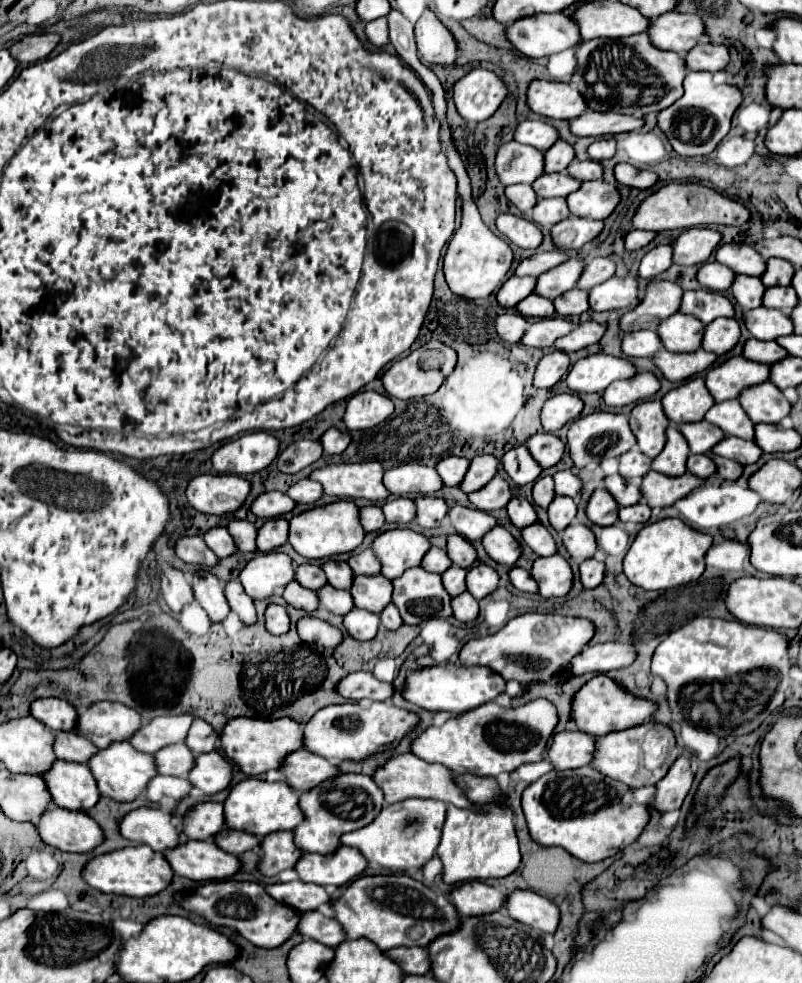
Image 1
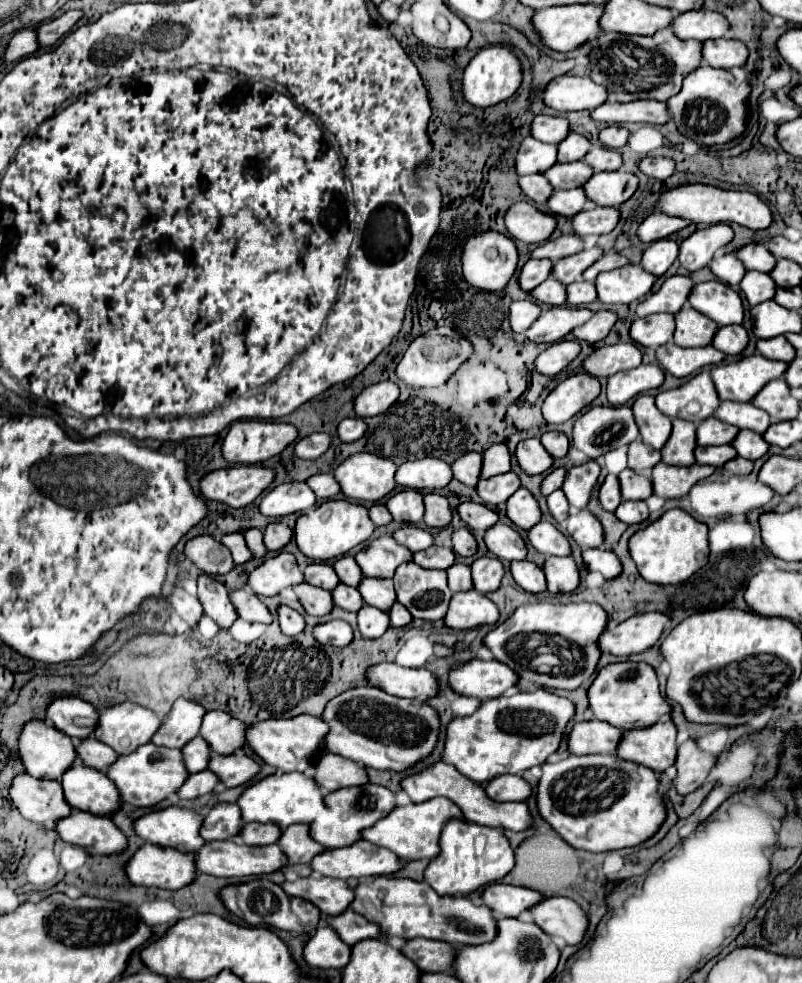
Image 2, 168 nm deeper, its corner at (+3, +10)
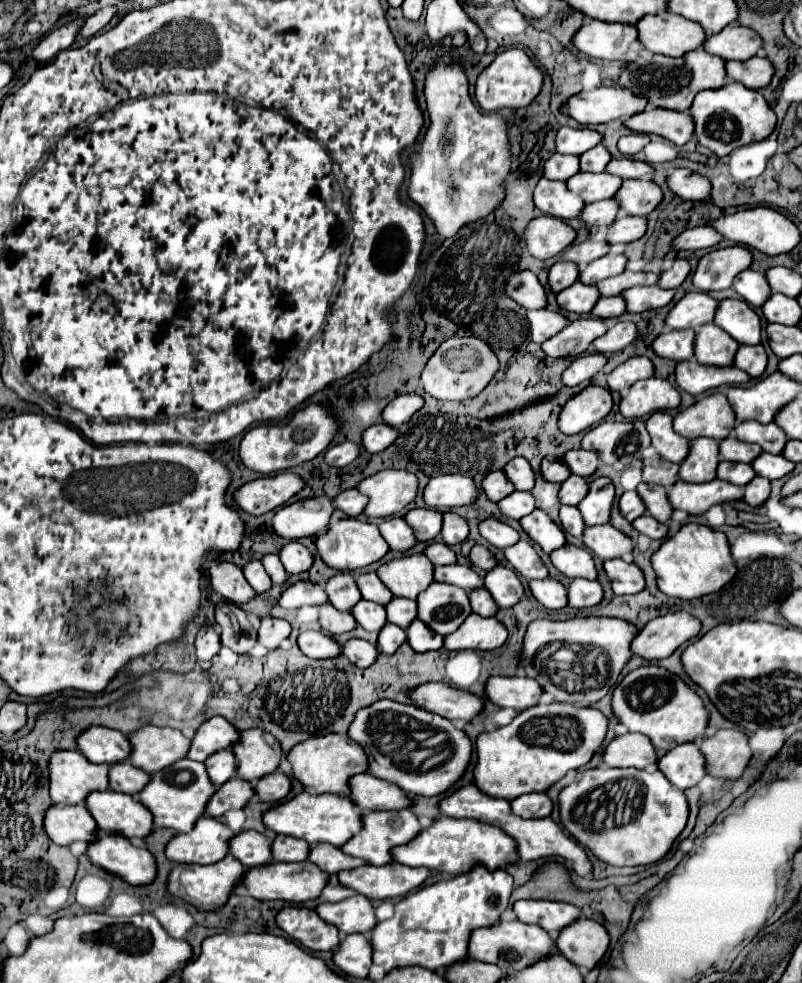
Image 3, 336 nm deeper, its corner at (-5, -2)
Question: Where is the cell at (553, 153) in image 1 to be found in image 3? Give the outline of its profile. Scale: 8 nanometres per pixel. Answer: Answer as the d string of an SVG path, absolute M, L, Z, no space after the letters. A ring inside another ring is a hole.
M598 144L596 148L590 148L588 152L580 154L578 158L580 158L580 168L584 172L604 172L606 164L612 160L610 152L602 144Z

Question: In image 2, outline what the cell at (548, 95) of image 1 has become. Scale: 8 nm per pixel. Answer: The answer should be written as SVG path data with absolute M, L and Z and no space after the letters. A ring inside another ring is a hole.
M558 76L544 92L544 102L558 112L594 110L602 106L606 98L608 90L604 86L582 76Z

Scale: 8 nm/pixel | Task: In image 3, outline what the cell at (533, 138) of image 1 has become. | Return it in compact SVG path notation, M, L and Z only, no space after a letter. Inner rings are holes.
M562 126L556 134L556 152L558 154L574 154L594 148L600 142L600 134L594 128L568 128Z

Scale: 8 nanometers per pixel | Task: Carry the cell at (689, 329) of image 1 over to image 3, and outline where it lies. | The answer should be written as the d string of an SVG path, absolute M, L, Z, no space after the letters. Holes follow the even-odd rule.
M704 324L696 332L694 340L694 358L700 364L712 364L712 366L732 366L732 358L738 350L736 340L728 336L728 332L720 332L716 324Z

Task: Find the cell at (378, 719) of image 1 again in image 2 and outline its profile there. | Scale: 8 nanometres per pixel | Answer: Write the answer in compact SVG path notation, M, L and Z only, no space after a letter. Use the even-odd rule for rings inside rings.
M368 686L352 688L332 698L322 714L322 720L332 728L326 740L328 752L376 770L410 770L414 764L426 760L434 752L440 736L440 716L432 706L396 698L380 688Z

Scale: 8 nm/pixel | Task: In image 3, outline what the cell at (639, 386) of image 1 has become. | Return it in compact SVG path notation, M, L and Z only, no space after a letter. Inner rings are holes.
M646 378L636 382L626 396L620 400L620 414L628 420L640 418L644 414L652 414L656 410L678 408L680 392L662 378Z

